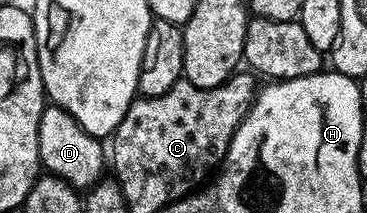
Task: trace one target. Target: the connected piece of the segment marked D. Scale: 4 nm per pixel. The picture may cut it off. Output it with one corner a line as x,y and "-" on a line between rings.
47,105
43,109
39,117
39,157
42,168
48,174
78,189
94,187
107,171
107,151
106,148
105,151
101,148
101,143
102,140
98,136
88,135
79,125
79,121
75,121
75,117
71,117
71,113
67,113
62,107

